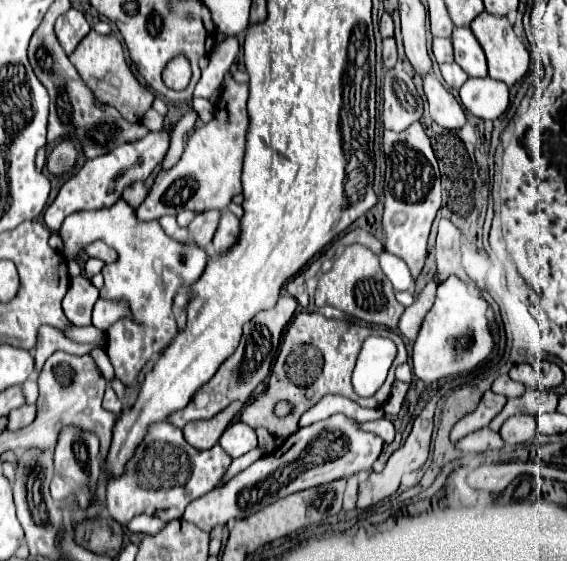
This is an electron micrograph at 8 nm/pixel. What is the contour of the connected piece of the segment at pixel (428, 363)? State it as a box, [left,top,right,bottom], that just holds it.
[412,275,494,383]

